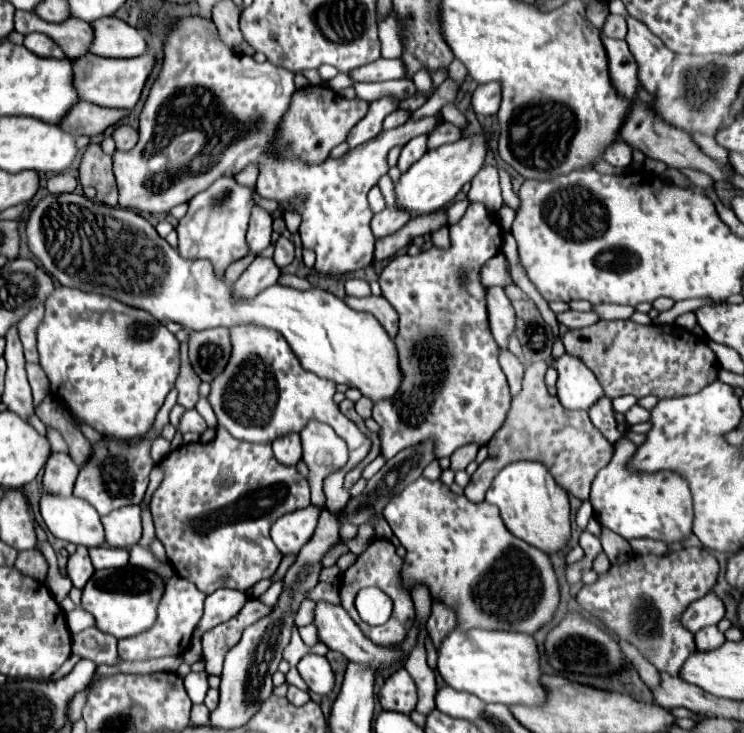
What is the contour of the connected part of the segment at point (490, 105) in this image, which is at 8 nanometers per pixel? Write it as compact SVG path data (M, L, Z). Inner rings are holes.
M491 82L491 84L479 84L471 96L471 106L477 114L491 116L499 110L501 102L501 84Z

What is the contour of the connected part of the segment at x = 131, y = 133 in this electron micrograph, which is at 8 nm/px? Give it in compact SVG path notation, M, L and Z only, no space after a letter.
M121 124L113 130L113 140L119 150L131 150L137 142L137 130L133 130L129 124Z

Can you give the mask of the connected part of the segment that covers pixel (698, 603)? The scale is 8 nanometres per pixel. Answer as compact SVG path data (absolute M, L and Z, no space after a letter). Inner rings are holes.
M709 592L707 596L695 600L681 616L681 622L687 630L697 632L705 626L717 624L721 618L725 616L725 606L723 602L717 598L717 594Z

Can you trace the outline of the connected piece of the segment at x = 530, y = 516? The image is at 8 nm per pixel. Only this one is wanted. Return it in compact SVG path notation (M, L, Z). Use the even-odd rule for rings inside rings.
M523 460L505 466L487 490L485 502L501 510L501 518L513 536L529 542L545 554L555 554L563 550L571 538L569 496L553 480L549 470L539 462Z

